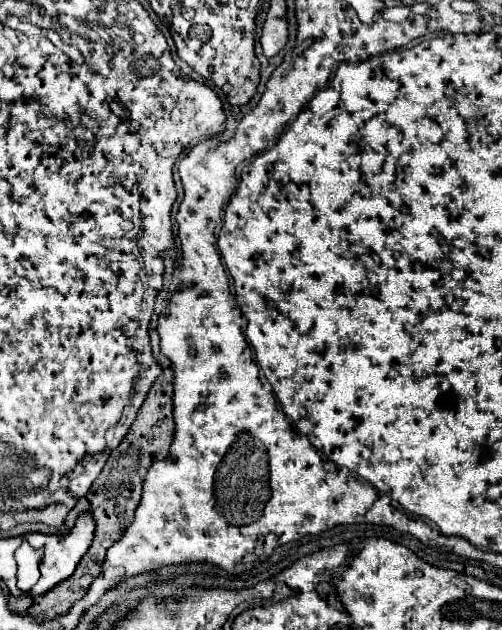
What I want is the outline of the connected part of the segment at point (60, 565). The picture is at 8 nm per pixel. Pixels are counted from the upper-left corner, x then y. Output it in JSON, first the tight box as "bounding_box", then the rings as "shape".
{"bounding_box":[27,512,95,594],"shape":[[[81,512],[77,516],[77,522],[73,524],[73,528],[67,534],[41,534],[41,532],[29,532],[27,540],[35,546],[41,548],[45,552],[45,574],[41,576],[41,580],[35,584],[35,594],[45,594],[47,590],[51,590],[57,582],[63,582],[65,578],[69,578],[73,574],[73,570],[77,568],[79,560],[83,558],[83,554],[89,550],[91,542],[93,542],[93,530],[95,530],[95,522],[91,514]]]}

